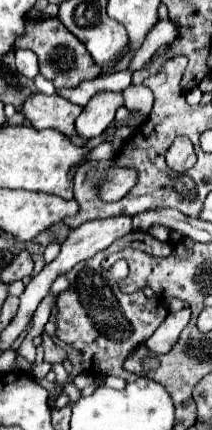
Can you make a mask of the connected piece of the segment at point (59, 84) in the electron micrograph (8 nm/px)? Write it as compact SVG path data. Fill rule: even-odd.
M46 18L46 20L28 20L26 22L26 34L18 38L16 48L28 48L38 56L38 66L40 74L56 88L76 88L84 80L94 80L100 76L100 66L92 62L90 52L86 46L72 34L68 32L58 18Z

